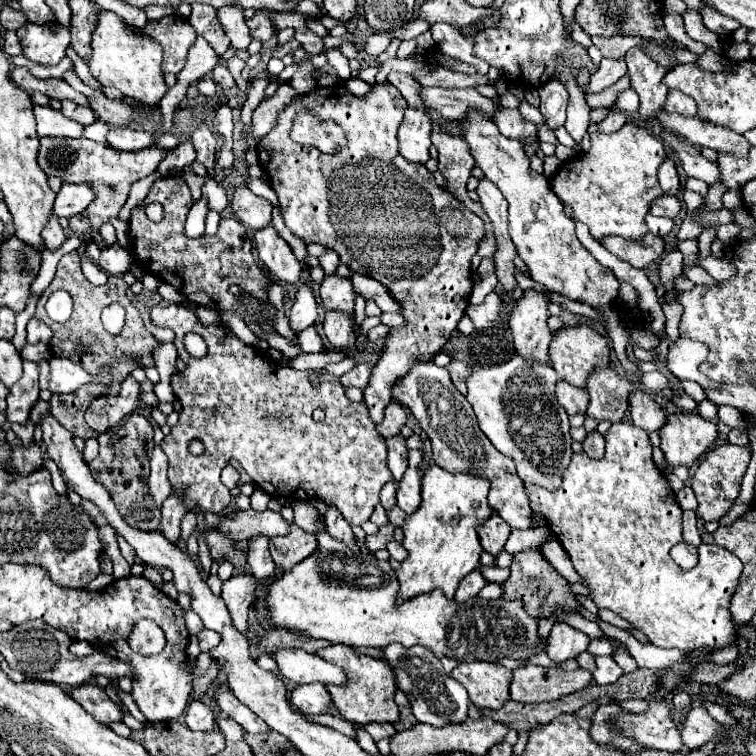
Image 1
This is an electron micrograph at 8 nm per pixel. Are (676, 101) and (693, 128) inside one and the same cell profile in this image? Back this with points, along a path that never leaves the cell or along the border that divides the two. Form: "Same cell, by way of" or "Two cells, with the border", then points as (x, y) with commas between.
Two cells, with the border (663, 111), (681, 114), (681, 116), (686, 117), (698, 116)

